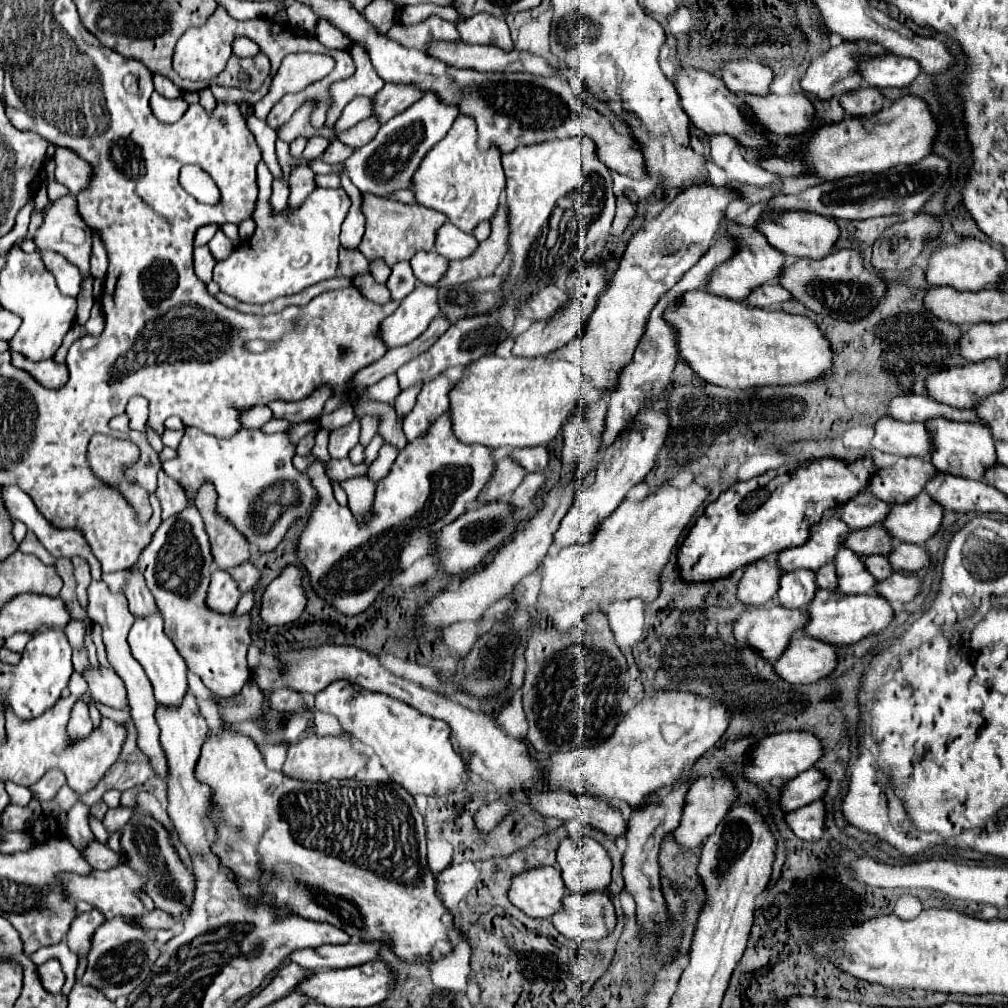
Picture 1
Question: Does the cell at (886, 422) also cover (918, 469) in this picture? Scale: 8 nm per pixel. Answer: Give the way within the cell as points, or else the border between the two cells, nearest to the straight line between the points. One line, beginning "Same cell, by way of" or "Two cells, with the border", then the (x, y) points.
Two cells, with the border (879, 470), (892, 467), (903, 457), (930, 459)

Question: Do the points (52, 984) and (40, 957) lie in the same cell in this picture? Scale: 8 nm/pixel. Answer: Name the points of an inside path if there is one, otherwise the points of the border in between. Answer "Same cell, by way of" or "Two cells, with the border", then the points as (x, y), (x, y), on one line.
Two cells, with the border (38, 966), (44, 965), (47, 961), (53, 959), (59, 961), (66, 975), (66, 982), (61, 992)

